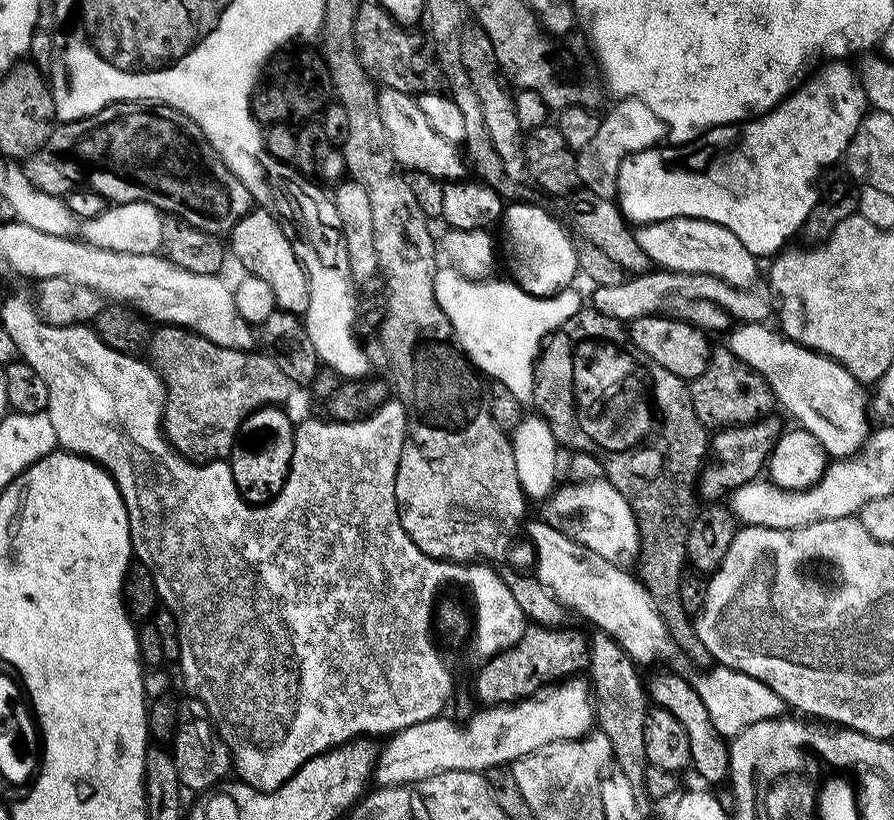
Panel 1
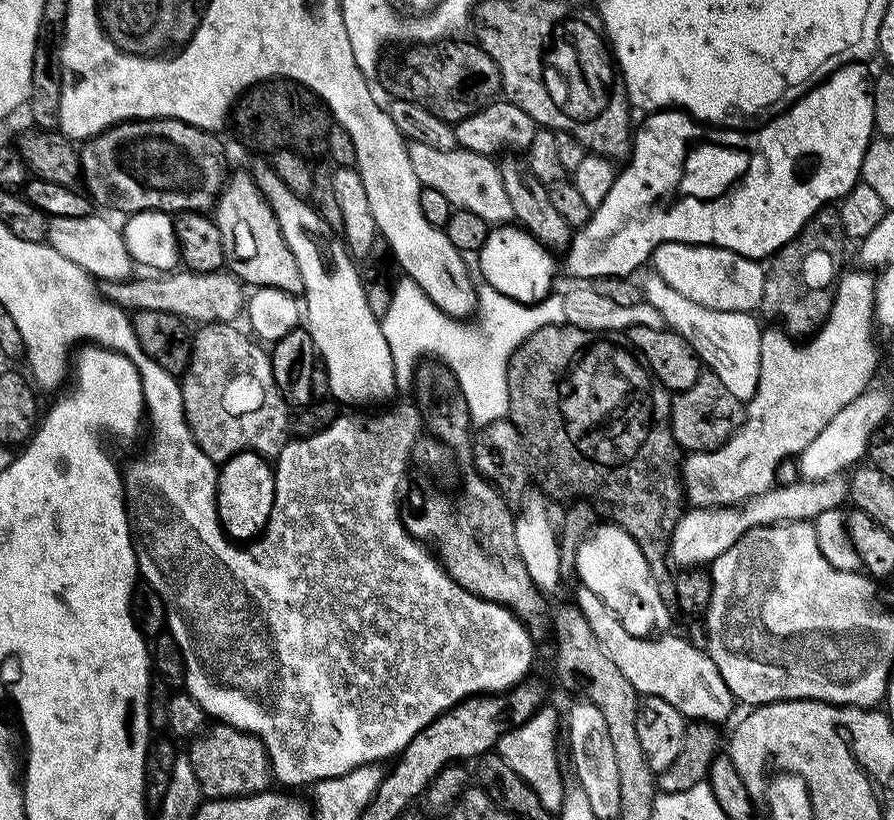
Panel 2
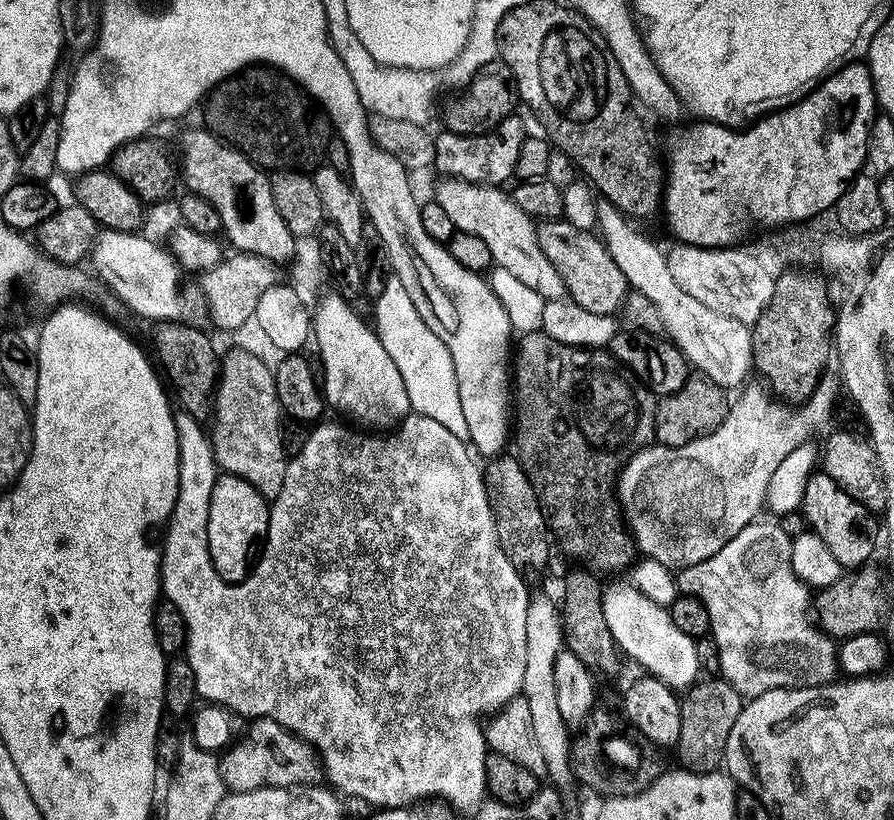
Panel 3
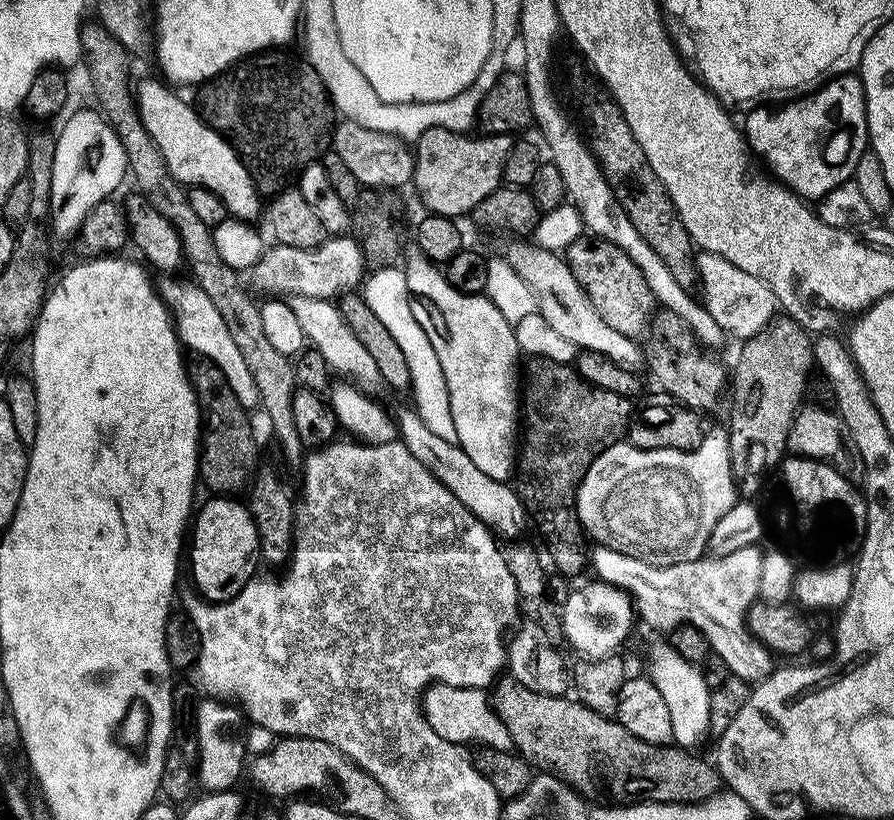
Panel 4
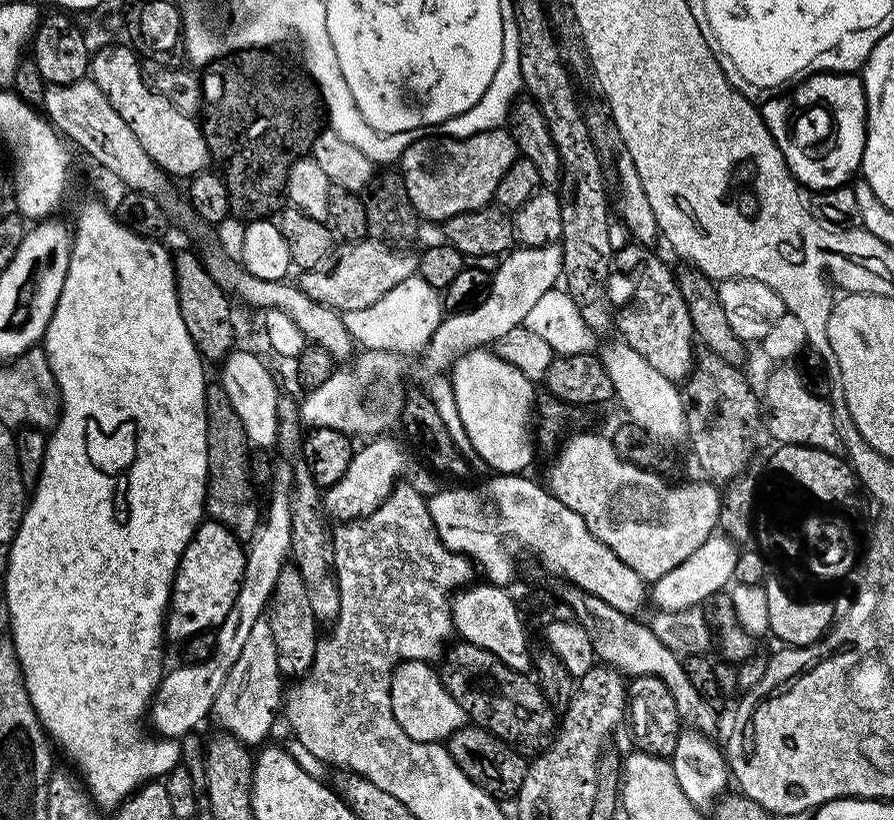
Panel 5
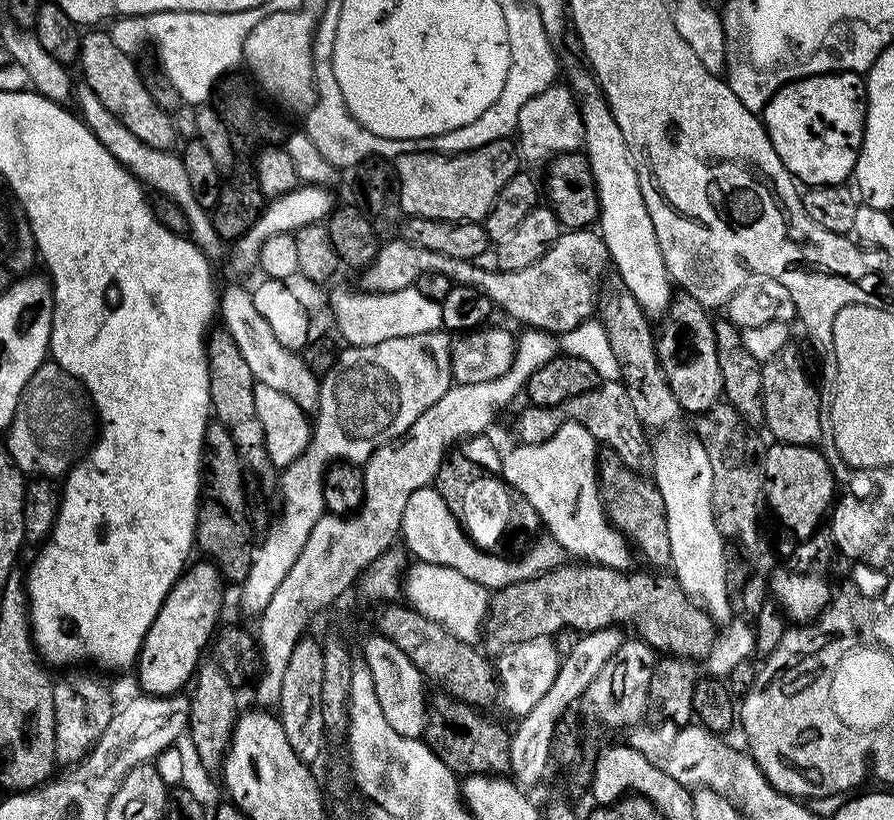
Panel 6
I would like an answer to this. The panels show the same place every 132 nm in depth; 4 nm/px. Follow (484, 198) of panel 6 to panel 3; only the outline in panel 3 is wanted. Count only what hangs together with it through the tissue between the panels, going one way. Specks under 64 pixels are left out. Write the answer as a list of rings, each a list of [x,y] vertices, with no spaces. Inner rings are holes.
[[[513,114],[505,118],[501,124],[499,124],[494,131],[487,132],[484,136],[463,136],[462,134],[454,134],[453,132],[449,132],[447,130],[441,131],[441,136],[437,135],[435,137],[436,141],[436,163],[434,165],[435,171],[440,171],[439,174],[444,178],[451,178],[454,180],[465,180],[466,182],[470,182],[471,184],[490,184],[493,186],[503,185],[505,182],[503,180],[512,180],[516,175],[516,163],[518,162],[518,154],[522,150],[522,142],[526,138],[526,131],[524,132],[524,124],[519,120],[519,115]]]

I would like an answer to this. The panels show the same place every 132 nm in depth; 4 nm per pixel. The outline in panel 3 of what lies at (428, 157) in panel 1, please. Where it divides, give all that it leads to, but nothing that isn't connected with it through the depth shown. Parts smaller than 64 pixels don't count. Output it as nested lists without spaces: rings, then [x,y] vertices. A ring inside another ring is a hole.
[[[444,178],[439,181],[434,198],[442,210],[454,221],[456,231],[474,234],[482,238],[490,249],[492,263],[495,267],[505,268],[518,278],[523,285],[530,287],[541,296],[543,301],[565,299],[564,283],[550,266],[550,258],[542,254],[542,246],[536,237],[536,224],[519,206],[513,202],[511,195],[500,186],[490,184],[471,184],[465,180]]]

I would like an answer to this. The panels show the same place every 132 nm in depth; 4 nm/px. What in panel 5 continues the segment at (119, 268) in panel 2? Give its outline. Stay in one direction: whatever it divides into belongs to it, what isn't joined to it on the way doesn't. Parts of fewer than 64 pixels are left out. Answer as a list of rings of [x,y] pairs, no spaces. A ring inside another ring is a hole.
[[[233,350],[222,361],[218,383],[226,390],[234,411],[242,421],[242,430],[246,430],[246,438],[253,449],[272,448],[278,434],[278,402],[282,392],[276,389],[272,372],[252,352]]]

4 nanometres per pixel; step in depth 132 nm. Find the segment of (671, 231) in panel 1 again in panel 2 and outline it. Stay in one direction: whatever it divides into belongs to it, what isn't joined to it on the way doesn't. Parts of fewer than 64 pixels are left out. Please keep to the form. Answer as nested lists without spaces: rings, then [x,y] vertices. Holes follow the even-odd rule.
[[[664,242],[652,251],[650,268],[655,275],[670,282],[678,294],[710,310],[755,313],[764,297],[765,265],[737,252],[715,248],[713,244]]]

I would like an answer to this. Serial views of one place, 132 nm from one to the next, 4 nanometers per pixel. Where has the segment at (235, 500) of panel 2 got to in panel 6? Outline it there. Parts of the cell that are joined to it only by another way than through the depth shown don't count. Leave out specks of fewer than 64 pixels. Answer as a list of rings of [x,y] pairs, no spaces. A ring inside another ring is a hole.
[[[189,563],[180,573],[170,594],[162,602],[150,630],[140,647],[140,656],[134,665],[139,691],[150,696],[173,696],[189,687],[202,663],[200,654],[209,647],[217,631],[220,603],[224,600],[225,581],[215,564]]]

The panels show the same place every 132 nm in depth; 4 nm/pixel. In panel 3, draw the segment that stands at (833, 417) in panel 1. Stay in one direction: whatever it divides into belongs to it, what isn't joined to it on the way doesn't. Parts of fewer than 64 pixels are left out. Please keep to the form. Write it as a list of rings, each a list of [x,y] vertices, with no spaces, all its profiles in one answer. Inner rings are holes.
[[[597,203],[596,222],[610,258],[614,258],[614,262],[618,262],[618,270],[626,274],[629,289],[646,294],[646,298],[658,306],[667,339],[682,350],[689,365],[721,386],[743,385],[749,379],[748,372],[753,371],[751,327],[738,322],[738,318],[730,318],[726,314],[718,314],[718,310],[710,310],[710,306],[702,306],[698,298],[686,294],[686,290],[682,290],[682,286],[670,278],[668,258],[662,248],[660,252],[659,246],[647,240],[636,229],[639,227],[614,205]]]

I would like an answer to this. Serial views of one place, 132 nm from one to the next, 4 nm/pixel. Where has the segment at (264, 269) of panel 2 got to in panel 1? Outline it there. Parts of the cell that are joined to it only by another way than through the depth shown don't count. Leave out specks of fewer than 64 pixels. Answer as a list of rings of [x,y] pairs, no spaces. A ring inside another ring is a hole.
[[[253,210],[232,227],[230,239],[231,255],[232,252],[236,255],[237,262],[244,267],[243,271],[262,278],[262,282],[267,282],[270,290],[274,290],[277,309],[303,317],[310,306],[310,282],[280,221],[268,211]]]

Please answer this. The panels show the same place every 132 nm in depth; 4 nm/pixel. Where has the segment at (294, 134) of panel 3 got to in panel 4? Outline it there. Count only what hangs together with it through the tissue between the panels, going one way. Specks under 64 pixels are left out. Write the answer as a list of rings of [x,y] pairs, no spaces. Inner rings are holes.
[[[265,50],[237,60],[211,80],[199,85],[194,107],[201,118],[238,154],[261,197],[271,198],[284,191],[306,166],[317,163],[332,146],[332,133],[338,123],[336,105],[318,78],[318,70],[299,55],[287,56],[284,50]]]

